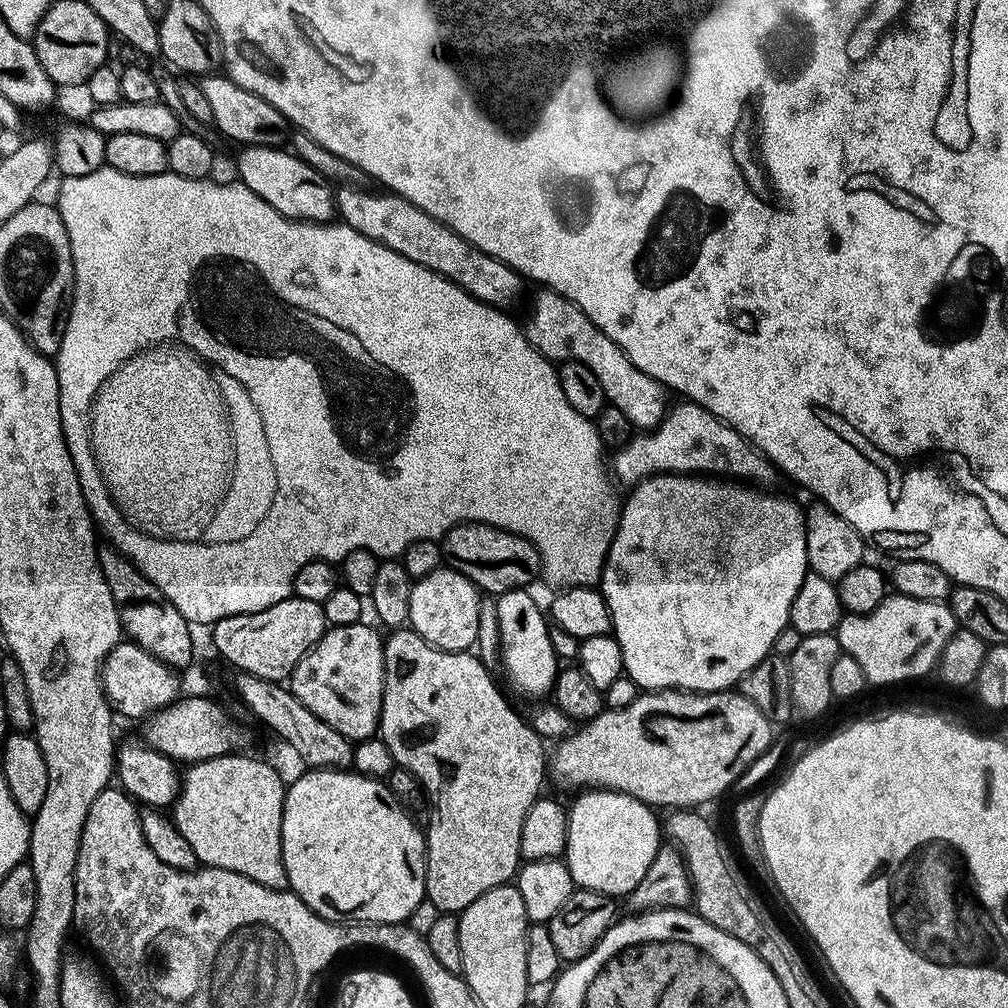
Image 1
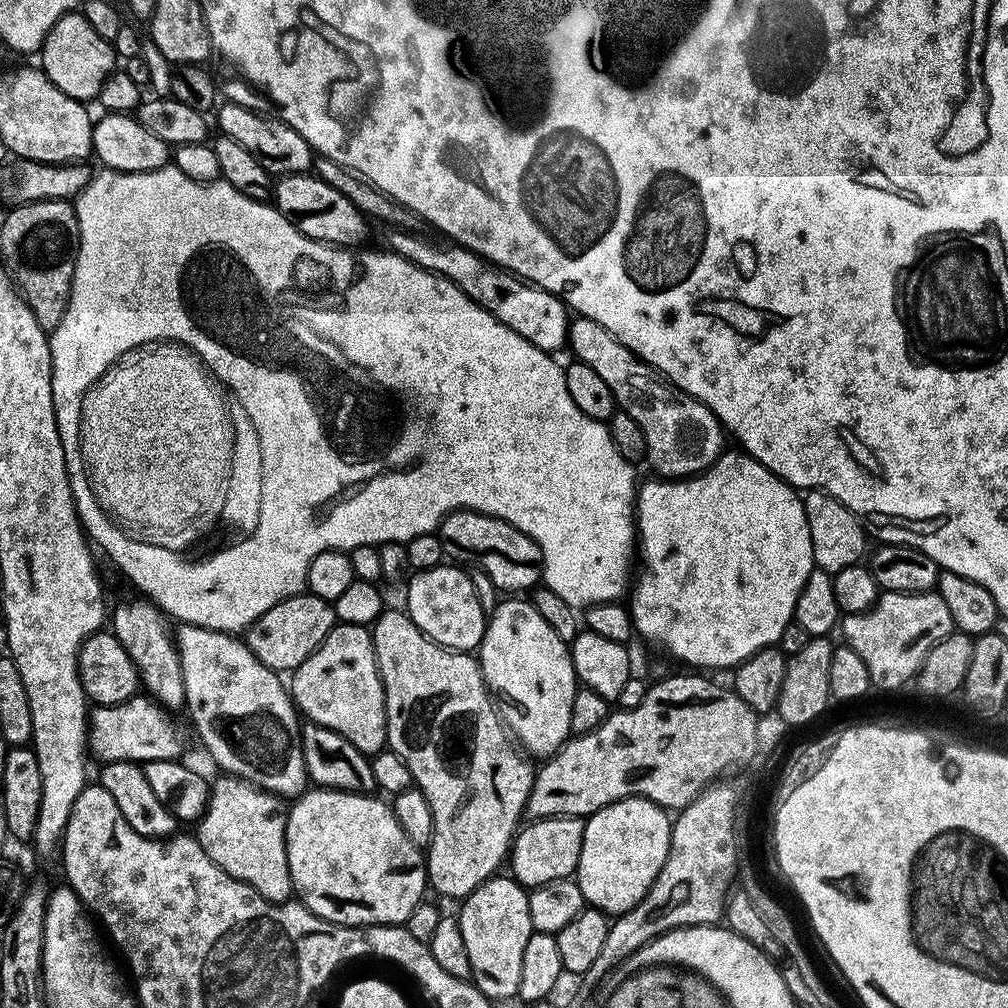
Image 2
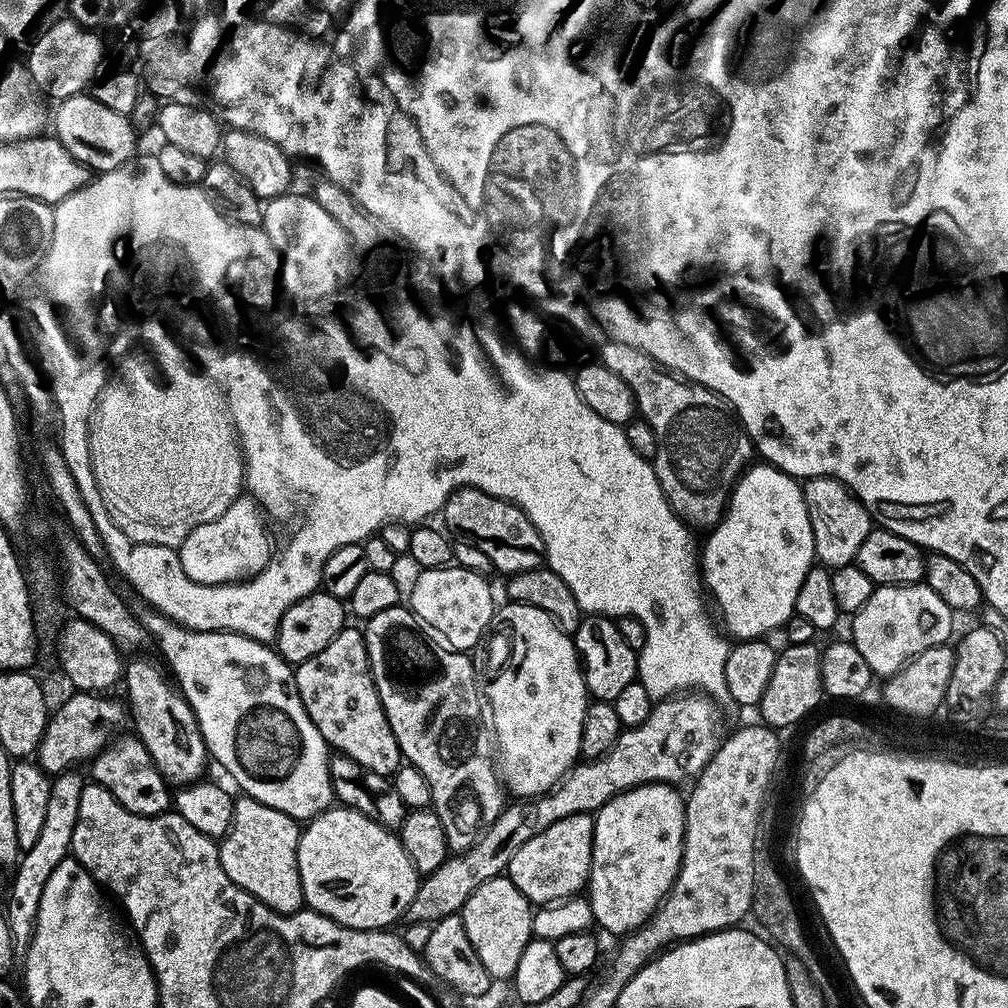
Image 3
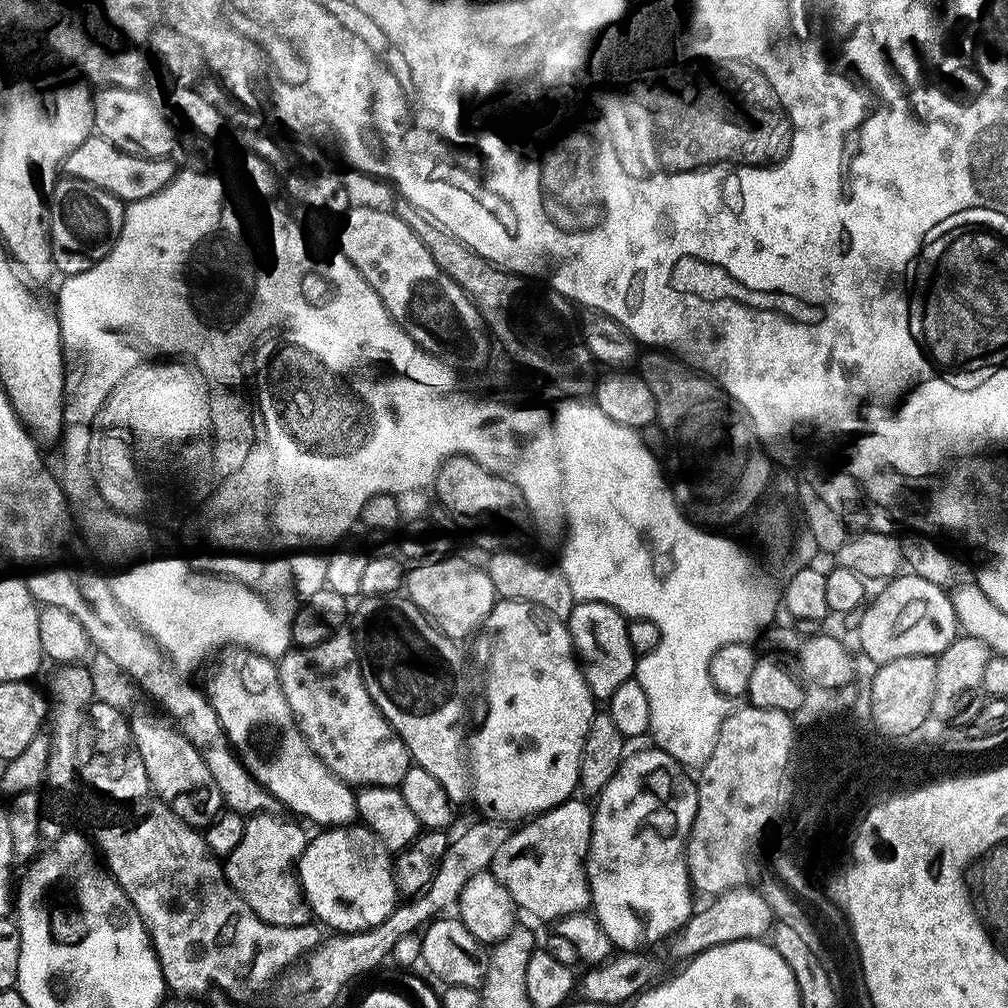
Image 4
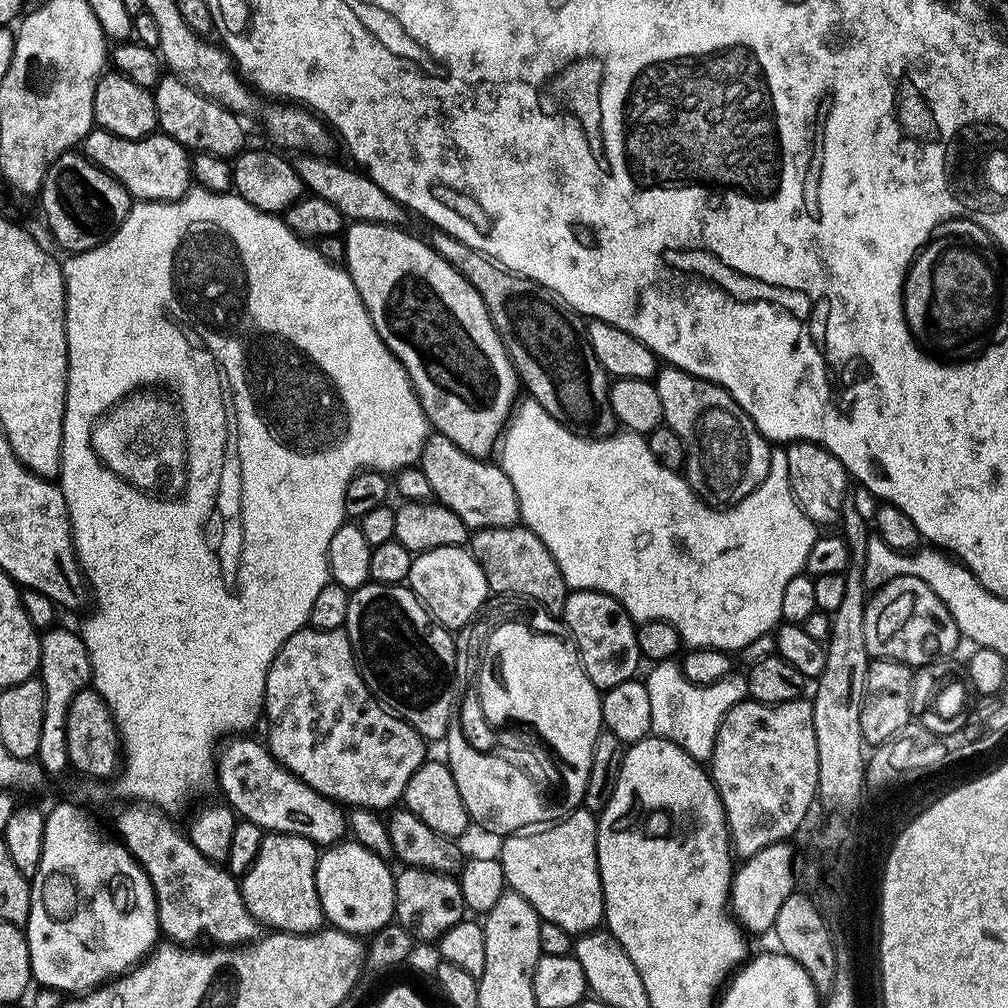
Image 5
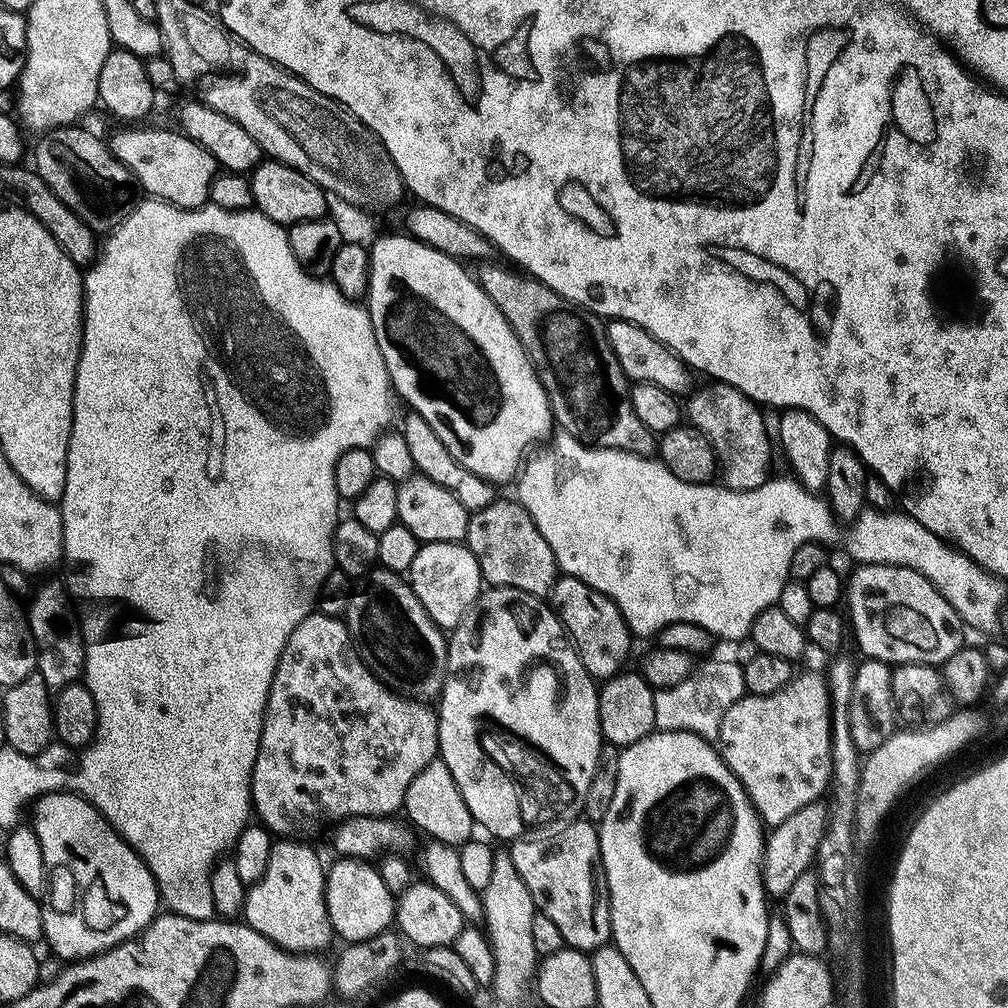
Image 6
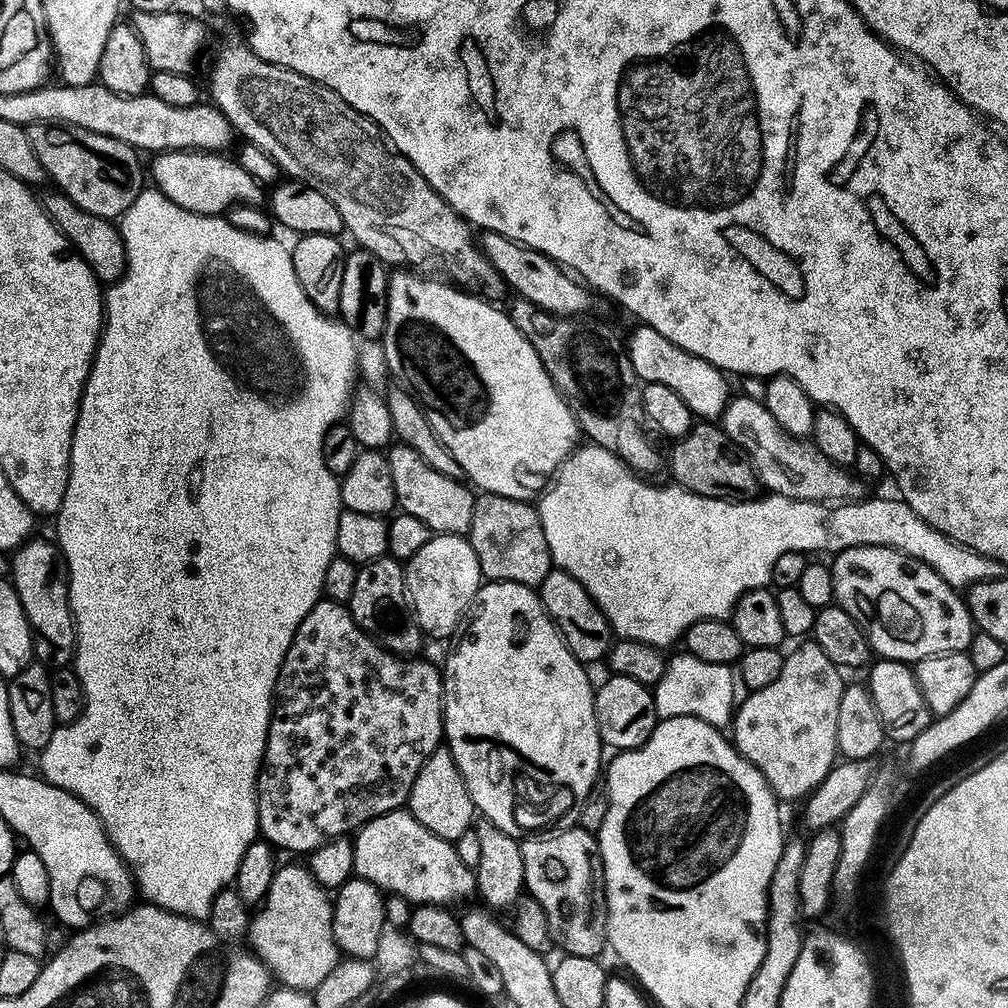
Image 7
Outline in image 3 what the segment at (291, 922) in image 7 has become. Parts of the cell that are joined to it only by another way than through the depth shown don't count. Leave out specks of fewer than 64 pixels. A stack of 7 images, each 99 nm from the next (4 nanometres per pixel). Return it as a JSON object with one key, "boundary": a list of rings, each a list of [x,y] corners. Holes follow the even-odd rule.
{"boundary":[[[250,796],[236,800],[232,828],[219,841],[220,861],[230,878],[242,890],[258,898],[275,912],[291,914],[305,907],[302,878],[298,870],[298,842],[301,825],[272,806]]]}

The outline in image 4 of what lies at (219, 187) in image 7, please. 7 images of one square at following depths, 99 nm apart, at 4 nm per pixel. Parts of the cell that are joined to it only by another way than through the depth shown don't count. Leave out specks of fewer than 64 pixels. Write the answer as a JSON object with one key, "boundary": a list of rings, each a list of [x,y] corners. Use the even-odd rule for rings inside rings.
{"boundary":[[[93,134],[86,138],[86,142],[82,142],[82,146],[78,146],[78,150],[70,150],[62,168],[73,180],[90,182],[114,194],[122,202],[131,202],[150,198],[150,194],[158,194],[158,190],[162,190],[173,180],[178,168],[170,161],[172,160],[165,157],[142,157],[130,152],[122,152],[106,138]]]}

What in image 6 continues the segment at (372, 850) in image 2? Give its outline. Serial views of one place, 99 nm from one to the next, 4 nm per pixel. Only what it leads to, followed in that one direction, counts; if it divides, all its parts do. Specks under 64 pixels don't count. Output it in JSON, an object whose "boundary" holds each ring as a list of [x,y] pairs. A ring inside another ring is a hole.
{"boundary":[[[355,858],[337,859],[337,864],[327,869],[324,893],[328,903],[328,917],[332,923],[333,933],[344,942],[363,942],[366,938],[374,938],[380,932],[389,931],[394,920],[394,897],[386,888],[379,871],[371,863]]]}

